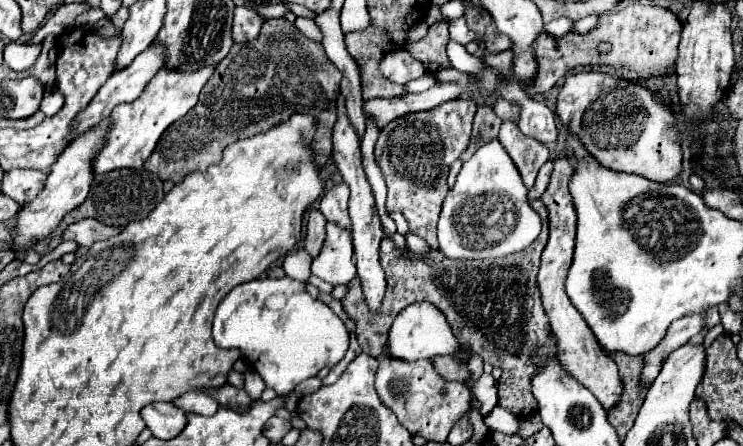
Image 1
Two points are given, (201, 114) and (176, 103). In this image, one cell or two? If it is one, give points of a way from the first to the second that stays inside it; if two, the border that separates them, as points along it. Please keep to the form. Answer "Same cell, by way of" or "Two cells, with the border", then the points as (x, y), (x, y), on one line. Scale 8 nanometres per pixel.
Two cells, with the border (152, 152), (164, 131), (171, 127), (172, 123), (175, 123), (178, 119), (184, 118), (184, 115), (187, 115), (188, 111), (191, 111), (198, 101)

